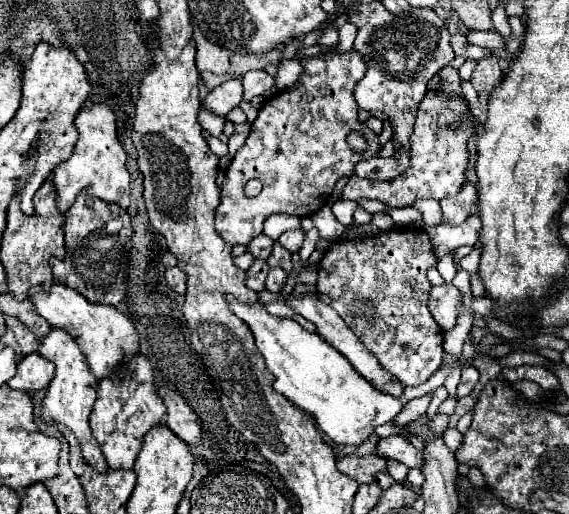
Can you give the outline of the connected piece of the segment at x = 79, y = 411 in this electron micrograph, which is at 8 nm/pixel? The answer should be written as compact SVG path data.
M52 328L38 342L40 342L38 354L44 356L46 360L54 362L54 366L56 366L56 376L50 382L46 398L44 398L44 416L42 418L50 420L52 424L56 424L56 422L66 424L76 434L76 438L80 440L82 454L84 454L86 462L90 462L98 470L106 470L108 468L106 458L104 458L104 454L100 450L100 444L96 442L96 438L92 436L92 430L88 426L88 416L90 416L92 404L96 400L96 384L98 384L98 380L90 372L86 356L82 354L76 338L68 330L62 330L62 328Z

